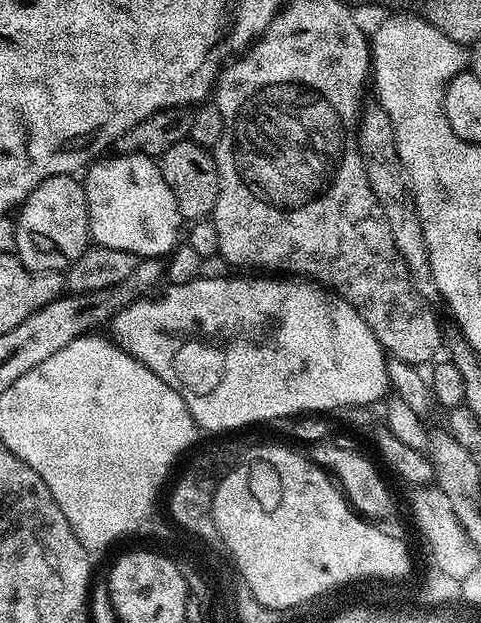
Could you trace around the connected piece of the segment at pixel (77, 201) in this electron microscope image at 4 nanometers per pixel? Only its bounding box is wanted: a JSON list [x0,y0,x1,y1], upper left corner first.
[16,173,91,272]

